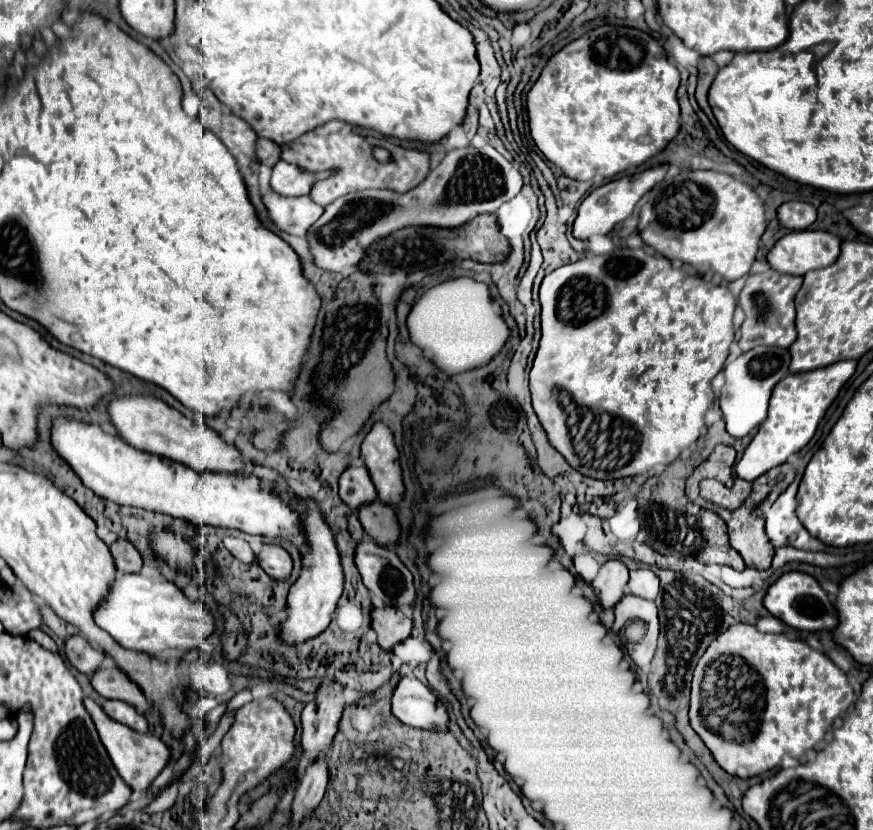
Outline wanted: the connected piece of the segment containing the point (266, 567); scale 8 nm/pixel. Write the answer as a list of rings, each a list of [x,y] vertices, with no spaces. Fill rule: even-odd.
[[[262,544],[258,552],[258,564],[270,578],[286,578],[286,554],[288,552],[278,544]]]

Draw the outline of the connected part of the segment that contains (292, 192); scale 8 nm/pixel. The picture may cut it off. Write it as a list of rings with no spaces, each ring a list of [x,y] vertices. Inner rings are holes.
[[[280,160],[272,170],[270,188],[282,196],[304,196],[310,192],[314,178],[324,178],[324,174],[312,174]]]

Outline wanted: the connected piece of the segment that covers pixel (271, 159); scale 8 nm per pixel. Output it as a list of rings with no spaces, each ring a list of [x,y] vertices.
[[[260,138],[258,144],[256,144],[256,156],[258,156],[260,164],[274,166],[280,160],[280,146],[266,140],[266,138]]]

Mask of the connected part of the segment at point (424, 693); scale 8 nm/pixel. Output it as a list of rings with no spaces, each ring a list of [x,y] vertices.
[[[402,676],[392,692],[392,714],[408,726],[448,730],[446,706],[414,676]]]

